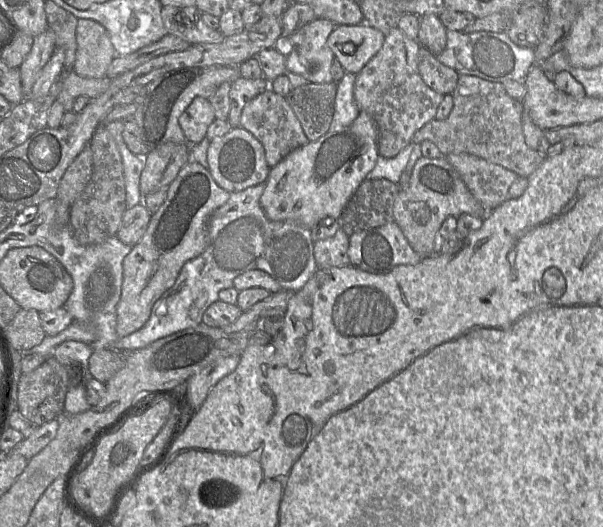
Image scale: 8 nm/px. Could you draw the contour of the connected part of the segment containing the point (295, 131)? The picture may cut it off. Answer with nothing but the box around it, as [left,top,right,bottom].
[240,88,310,168]

